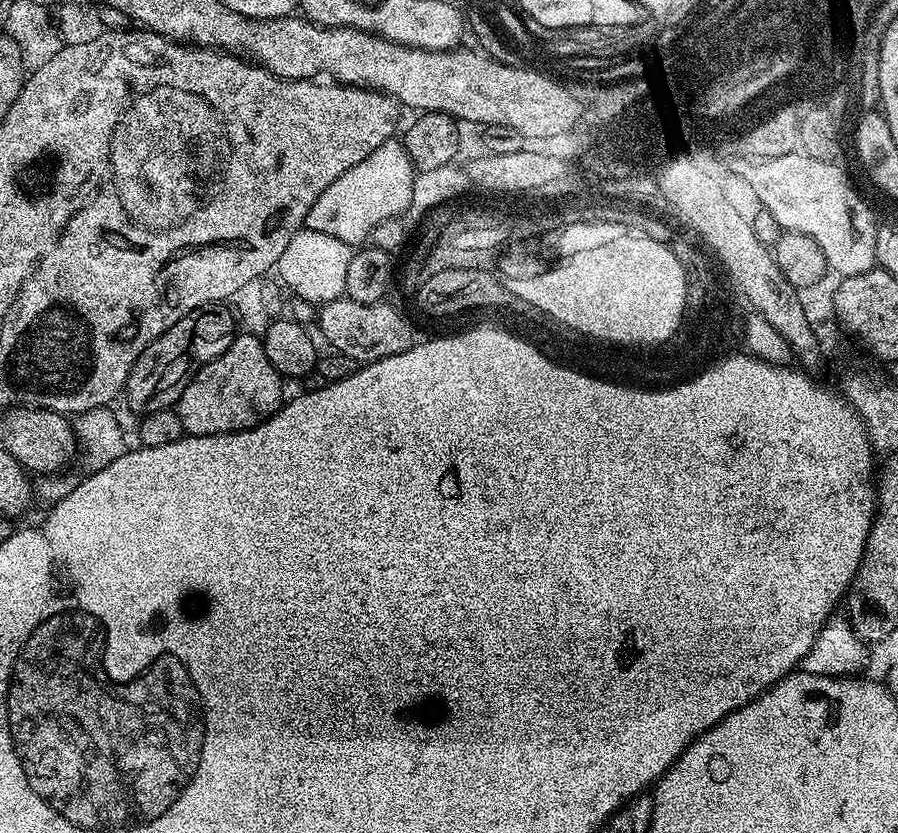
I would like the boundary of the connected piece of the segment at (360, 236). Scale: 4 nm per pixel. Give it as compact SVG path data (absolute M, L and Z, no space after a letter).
M399 139L382 142L374 154L362 158L358 166L350 166L346 174L334 178L322 190L318 202L306 214L304 227L318 230L318 234L330 234L330 238L338 238L350 246L363 245L371 237L374 226L399 217L409 207L416 175L408 151Z

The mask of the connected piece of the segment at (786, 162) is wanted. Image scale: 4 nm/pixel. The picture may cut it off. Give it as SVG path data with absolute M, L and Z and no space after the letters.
M799 151L779 154L772 159L761 159L754 163L756 165L748 172L748 184L752 187L753 194L764 203L761 204L763 211L772 212L781 229L806 234L814 238L818 246L822 246L822 254L826 254L826 262L833 273L840 272L841 277L862 274L876 264L874 242L878 221L872 217L867 202L848 181L847 174L831 162L831 159L816 154L801 154Z

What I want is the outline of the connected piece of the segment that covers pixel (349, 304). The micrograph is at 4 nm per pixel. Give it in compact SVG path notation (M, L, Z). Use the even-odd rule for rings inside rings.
M349 298L327 300L318 308L318 323L331 349L358 362L390 358L405 352L414 343L412 324L389 302L367 304Z

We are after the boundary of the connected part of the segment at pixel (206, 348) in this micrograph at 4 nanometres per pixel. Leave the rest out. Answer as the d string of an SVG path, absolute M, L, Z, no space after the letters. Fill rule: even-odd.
M223 303L207 304L204 308L195 308L186 318L174 322L134 362L128 375L126 397L128 404L136 414L171 408L179 401L180 395L188 385L194 370L218 358L238 335L236 319L232 311Z

